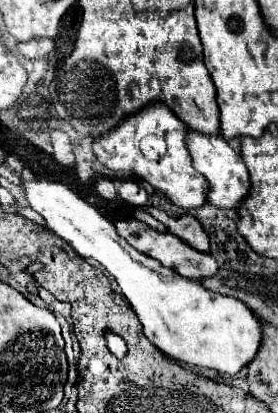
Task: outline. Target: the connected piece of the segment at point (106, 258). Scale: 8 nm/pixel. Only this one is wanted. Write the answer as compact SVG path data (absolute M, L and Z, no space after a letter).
M25 180L19 188L25 202L45 218L45 226L53 234L71 244L81 258L97 260L115 278L143 324L145 336L165 356L231 376L255 358L261 346L261 322L241 300L213 294L199 280L181 278L175 270L137 252L117 234L113 222L69 186L51 180Z

